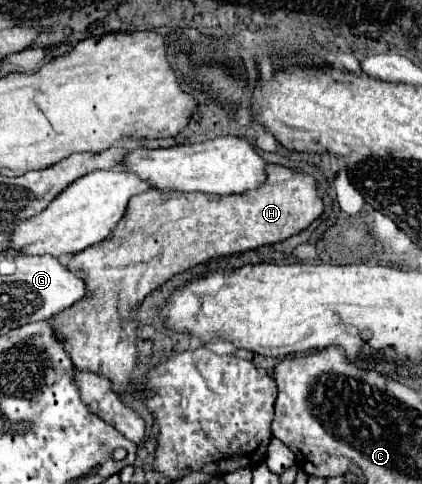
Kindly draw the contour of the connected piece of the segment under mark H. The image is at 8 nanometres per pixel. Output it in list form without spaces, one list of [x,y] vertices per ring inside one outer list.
[[[267,165],[267,181],[259,189],[239,195],[219,197],[207,193],[179,193],[179,191],[159,193],[153,189],[149,193],[137,195],[129,201],[123,219],[117,223],[113,235],[107,241],[93,245],[67,261],[67,265],[75,267],[75,273],[87,283],[93,297],[83,299],[77,305],[55,315],[53,329],[57,337],[65,343],[65,349],[79,371],[91,371],[95,375],[101,373],[105,379],[111,381],[117,393],[125,395],[127,389],[135,383],[133,369],[137,369],[137,353],[139,353],[137,321],[133,319],[133,311],[135,305],[139,305],[147,293],[161,287],[173,275],[189,267],[195,267],[211,257],[249,251],[261,245],[285,241],[307,229],[315,219],[323,215],[323,211],[325,203],[323,197],[319,195],[315,177],[305,171],[289,169],[283,165]]]

